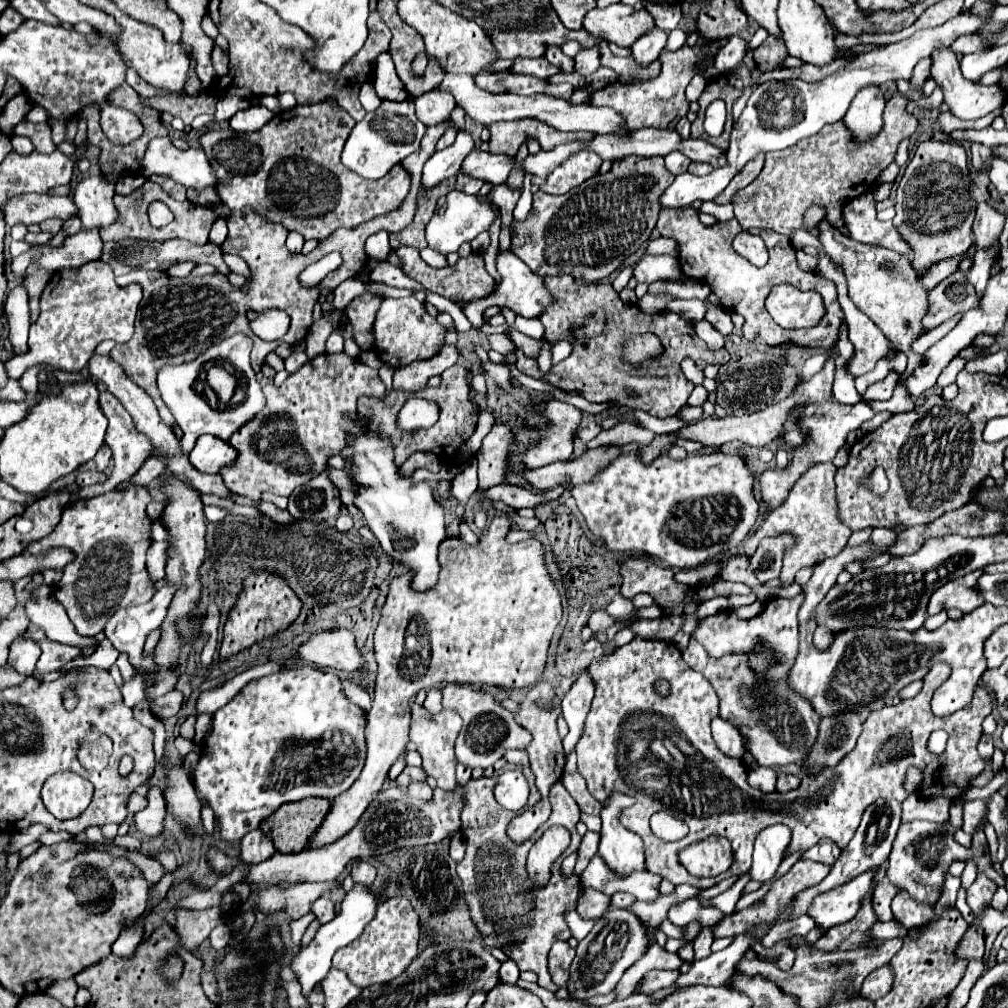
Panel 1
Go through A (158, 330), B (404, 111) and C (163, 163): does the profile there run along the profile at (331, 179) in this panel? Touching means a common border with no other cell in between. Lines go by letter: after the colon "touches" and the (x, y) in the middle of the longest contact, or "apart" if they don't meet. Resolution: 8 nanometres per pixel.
A: touches (382, 214)
B: touches (355, 171)
C: touches (208, 163)

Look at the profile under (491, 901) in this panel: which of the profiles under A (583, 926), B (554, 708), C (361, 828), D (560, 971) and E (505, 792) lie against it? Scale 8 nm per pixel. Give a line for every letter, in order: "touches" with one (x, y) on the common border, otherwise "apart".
A: touches (566, 921)
B: touches (552, 786)
C: touches (462, 808)
D: touches (547, 962)
E: touches (497, 801)

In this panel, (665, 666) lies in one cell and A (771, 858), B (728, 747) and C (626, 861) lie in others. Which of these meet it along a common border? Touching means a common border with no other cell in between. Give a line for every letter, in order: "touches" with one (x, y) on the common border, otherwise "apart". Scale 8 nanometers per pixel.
A: touches (763, 829)
B: touches (716, 744)
C: touches (623, 825)

